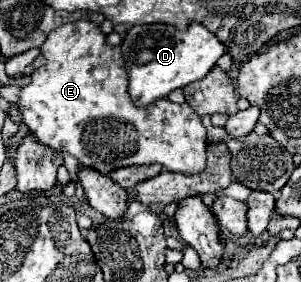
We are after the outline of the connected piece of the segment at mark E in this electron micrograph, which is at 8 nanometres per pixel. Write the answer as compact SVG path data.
M85 18L63 24L47 36L41 52L45 52L47 64L31 74L31 82L27 86L21 86L17 102L25 124L41 140L41 144L53 150L67 150L81 166L91 166L105 176L123 166L155 162L171 172L205 172L207 130L201 118L189 108L189 104L173 104L167 98L157 100L147 108L133 108L127 96L127 74L123 70L121 50L105 44L105 34L97 24Z

